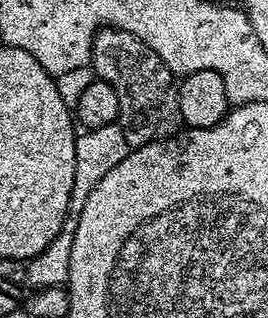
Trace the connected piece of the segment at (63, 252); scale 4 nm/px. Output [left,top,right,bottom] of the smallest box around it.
[27,123,130,289]

